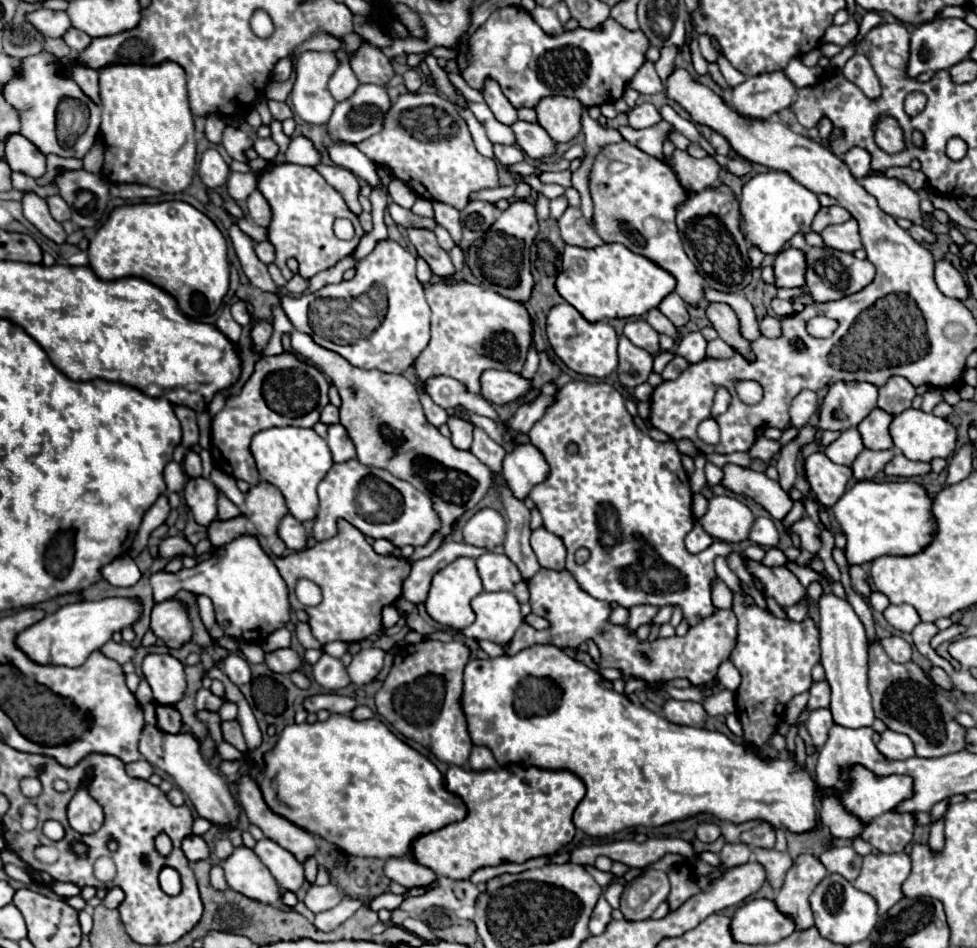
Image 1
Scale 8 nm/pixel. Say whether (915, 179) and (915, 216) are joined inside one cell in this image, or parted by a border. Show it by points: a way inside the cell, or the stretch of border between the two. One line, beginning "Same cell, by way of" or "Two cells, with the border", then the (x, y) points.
Two cells, with the border (884, 173), (890, 178), (902, 180), (912, 190), (922, 193)

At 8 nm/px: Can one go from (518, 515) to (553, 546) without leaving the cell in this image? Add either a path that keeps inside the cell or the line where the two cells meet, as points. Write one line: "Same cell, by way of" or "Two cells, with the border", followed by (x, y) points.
Two cells, with the border (533, 531), (530, 538), (530, 544), (532, 545), (533, 551), (536, 553), (538, 562), (540, 563), (541, 567)

